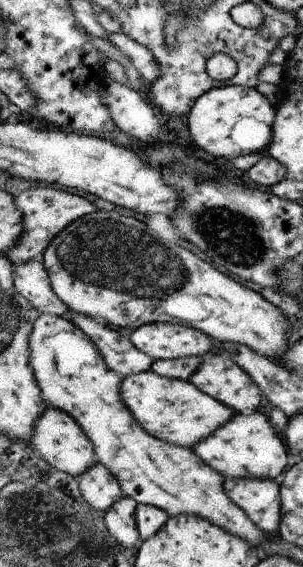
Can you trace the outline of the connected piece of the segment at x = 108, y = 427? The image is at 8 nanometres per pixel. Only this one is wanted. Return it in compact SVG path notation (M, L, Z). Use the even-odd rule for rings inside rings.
M44 313L35 320L36 330L32 334L32 365L40 380L44 398L49 407L65 409L72 414L93 441L99 462L105 463L118 477L126 495L136 498L146 505L157 505L165 509L171 517L181 513L197 515L219 525L227 532L248 540L259 546L263 533L248 517L248 513L229 500L224 491L224 477L216 469L205 464L200 456L189 447L163 440L150 433L126 405L124 399L124 380L121 373L113 370L101 354L97 343L68 316Z

